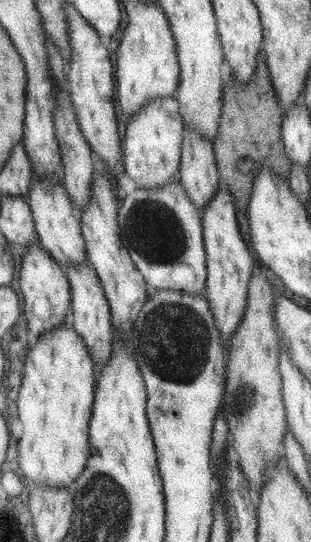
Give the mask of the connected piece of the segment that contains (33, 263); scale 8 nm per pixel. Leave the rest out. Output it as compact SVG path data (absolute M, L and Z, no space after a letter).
M38 242L30 243L22 250L19 265L19 289L23 295L23 315L26 329L38 338L44 331L63 322L65 309L70 304L71 294L66 274L60 265L48 255Z

